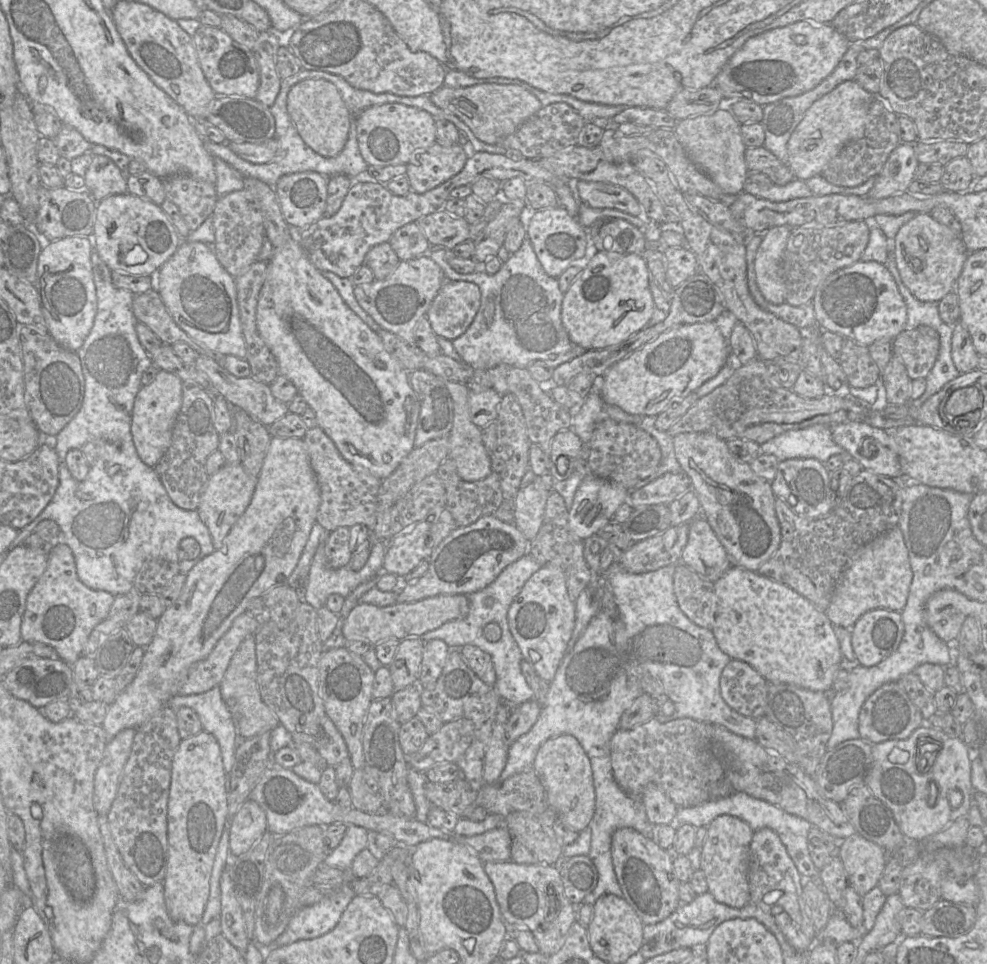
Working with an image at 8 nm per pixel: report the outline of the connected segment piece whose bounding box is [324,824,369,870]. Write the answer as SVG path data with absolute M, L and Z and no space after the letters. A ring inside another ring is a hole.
M348 825L340 844L324 860L328 866L350 870L355 856L367 848L369 831L361 826Z

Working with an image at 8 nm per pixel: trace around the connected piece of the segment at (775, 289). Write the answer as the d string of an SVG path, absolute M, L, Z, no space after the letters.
M786 225L768 229L756 251L754 260L759 290L768 302L777 305L786 302L782 258L790 233L791 227Z

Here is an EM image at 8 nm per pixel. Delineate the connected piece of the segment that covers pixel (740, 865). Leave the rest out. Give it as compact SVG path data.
M720 815L708 825L701 848L700 869L706 877L708 892L717 902L732 908L742 908L750 902L748 865L753 833L750 826L740 818Z

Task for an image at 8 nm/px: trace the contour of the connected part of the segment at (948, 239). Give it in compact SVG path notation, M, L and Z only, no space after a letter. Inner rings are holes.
M918 213L899 229L891 244L901 280L917 300L938 303L948 293L955 291L956 282L969 252L961 237L956 236L950 228L935 221L930 214Z

